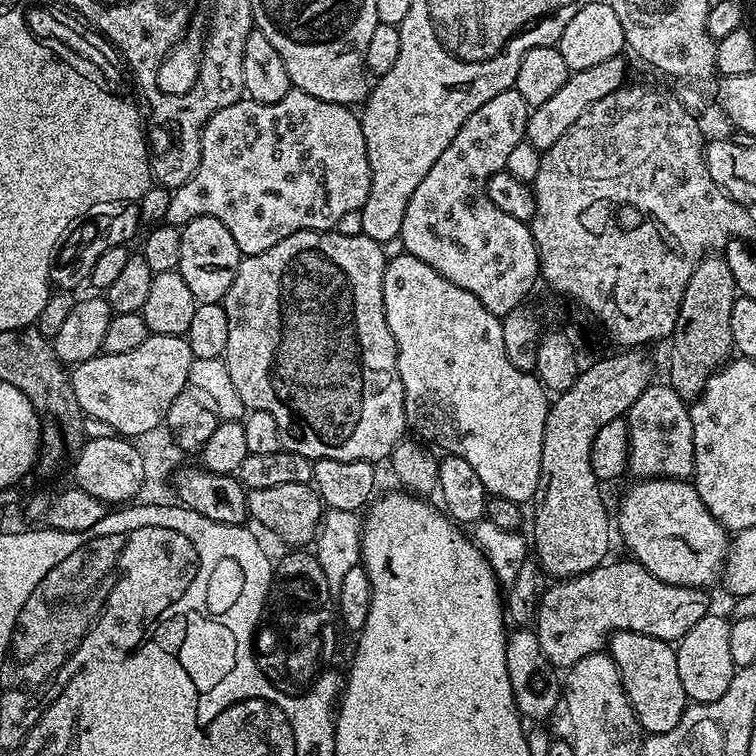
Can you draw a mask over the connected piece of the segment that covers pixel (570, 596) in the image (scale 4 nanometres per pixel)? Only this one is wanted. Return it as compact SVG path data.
M625 558L622 562L605 562L594 570L586 571L578 576L571 576L567 578L559 579L558 581L549 583L544 589L544 597L540 600L538 606L538 614L534 621L534 631L538 642L542 646L542 654L546 654L546 658L553 664L553 667L558 670L567 670L572 668L574 665L581 661L582 658L589 656L594 652L601 651L609 641L612 635L617 632L632 632L638 634L646 634L647 637L658 638L659 640L667 640L669 642L678 642L681 637L689 632L690 628L694 626L694 623L701 620L704 616L709 613L710 600L708 598L709 593L705 589L690 588L690 587L678 587L670 583L664 583L658 578L654 578L653 575L649 574L649 571L645 567L641 566L640 563Z

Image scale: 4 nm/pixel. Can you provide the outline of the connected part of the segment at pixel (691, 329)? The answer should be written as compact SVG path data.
M720 254L705 256L686 282L686 290L678 306L678 322L674 322L674 330L667 345L669 348L668 377L666 377L670 387L685 402L695 400L706 386L708 379L719 368L724 367L733 355L730 310L734 306L737 295L734 274L730 270L727 259Z

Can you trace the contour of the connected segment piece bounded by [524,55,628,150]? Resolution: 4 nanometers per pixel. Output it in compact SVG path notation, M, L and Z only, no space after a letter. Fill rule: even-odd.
M623 55L614 58L606 58L606 62L598 62L598 66L590 66L586 70L577 72L569 71L566 82L562 82L560 89L550 97L547 102L535 105L528 113L528 125L524 131L526 139L535 148L541 150L554 146L594 102L599 102L601 98L606 98L606 94L614 94L614 90L625 87L628 76L628 64L624 61Z

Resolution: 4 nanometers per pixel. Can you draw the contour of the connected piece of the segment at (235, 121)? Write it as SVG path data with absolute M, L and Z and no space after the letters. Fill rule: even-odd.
M295 90L288 92L282 102L254 102L253 100L242 98L222 110L218 110L206 122L206 126L200 135L200 161L198 170L181 188L175 189L170 198L170 210L166 217L167 223L183 226L190 223L194 218L209 216L218 218L230 234L234 234L234 242L238 242L238 250L241 257L262 254L262 250L270 250L270 246L278 246L282 238L290 238L290 234L299 232L326 232L337 227L336 224L347 212L359 213L360 208L366 202L370 194L370 162L366 158L366 138L362 138L362 126L360 117L347 104L335 104L334 102L322 102L322 98L314 98L305 92Z

